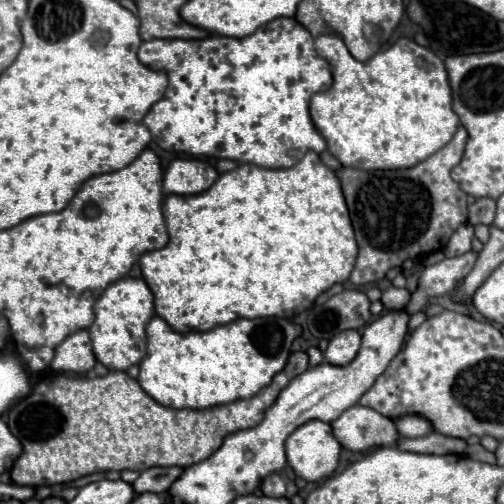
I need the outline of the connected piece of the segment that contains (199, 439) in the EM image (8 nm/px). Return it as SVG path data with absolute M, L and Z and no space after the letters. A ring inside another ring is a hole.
M292 352L286 368L278 372L272 378L272 384L264 386L254 398L236 400L206 410L166 408L156 400L152 400L140 388L140 384L134 378L130 378L126 372L108 372L102 378L98 376L74 378L66 374L54 374L50 378L40 380L32 388L32 392L22 400L18 400L4 416L10 432L22 444L22 454L10 470L10 478L14 484L22 484L22 486L52 486L52 484L66 484L76 478L96 472L106 472L106 470L144 472L152 466L180 466L180 468L192 466L196 462L206 460L212 452L216 452L228 434L256 426L262 420L264 410L276 400L278 392L306 368L308 368L306 352Z

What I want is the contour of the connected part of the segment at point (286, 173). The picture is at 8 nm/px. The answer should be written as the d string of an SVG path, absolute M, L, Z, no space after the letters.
M308 152L300 162L296 162L290 168L274 168L272 170L272 168L260 168L256 164L238 166L232 172L220 174L220 178L216 180L216 184L212 184L210 190L196 194L196 196L168 194L164 198L164 220L166 220L170 242L160 250L142 254L140 268L142 268L144 282L148 284L148 288L154 294L156 314L160 318L164 318L174 332L206 332L206 330L212 330L214 326L228 324L238 318L250 318L250 320L264 318L264 316L292 318L294 314L310 308L312 302L318 298L318 294L322 294L324 290L328 290L330 286L334 286L338 282L346 282L350 278L350 272L354 268L356 254L358 254L354 230L352 230L350 214L348 214L348 208L346 208L346 202L344 202L344 196L340 190L340 182L336 178L336 174L320 162L316 152Z

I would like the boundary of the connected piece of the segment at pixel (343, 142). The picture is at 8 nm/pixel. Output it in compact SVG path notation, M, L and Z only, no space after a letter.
M324 34L324 36L318 36L314 40L316 44L316 52L328 62L332 73L332 88L326 90L326 92L318 92L312 96L310 100L310 118L316 126L316 130L322 134L322 138L326 140L328 144L328 152L346 168L360 168L360 170L396 170L396 168L412 168L416 166L418 162L426 160L428 156L432 156L434 152L438 152L444 144L448 144L448 140L452 140L456 128L458 128L458 116L452 112L452 90L450 90L450 84L448 84L448 74L446 74L446 68L444 68L444 62L428 48L424 46L418 46L414 40L410 38L400 38L396 44L392 44L388 50L384 52L378 52L376 56L372 56L368 62L358 62L352 58L352 54L348 52L346 44L342 42L340 36L334 36L334 34Z

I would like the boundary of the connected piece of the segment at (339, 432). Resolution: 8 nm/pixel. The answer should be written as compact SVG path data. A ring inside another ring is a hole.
M360 404L344 410L342 416L332 422L332 432L336 440L352 452L364 452L374 446L396 446L400 442L394 420Z

